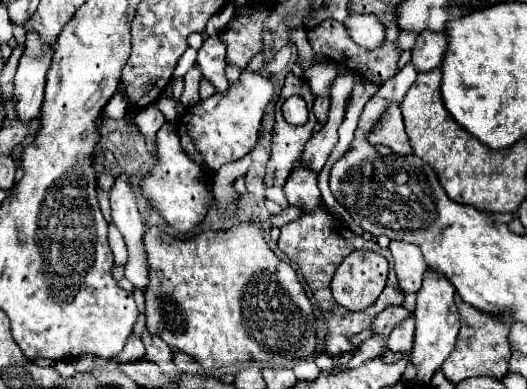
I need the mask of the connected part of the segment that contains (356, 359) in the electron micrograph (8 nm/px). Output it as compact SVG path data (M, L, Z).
M374 335L374 337L366 339L366 341L358 347L356 353L352 353L350 361L346 361L344 365L336 365L336 367L332 369L332 373L338 373L340 369L358 369L360 365L364 365L364 361L374 359L374 357L380 357L380 355L384 353L384 349L386 349L386 337Z

